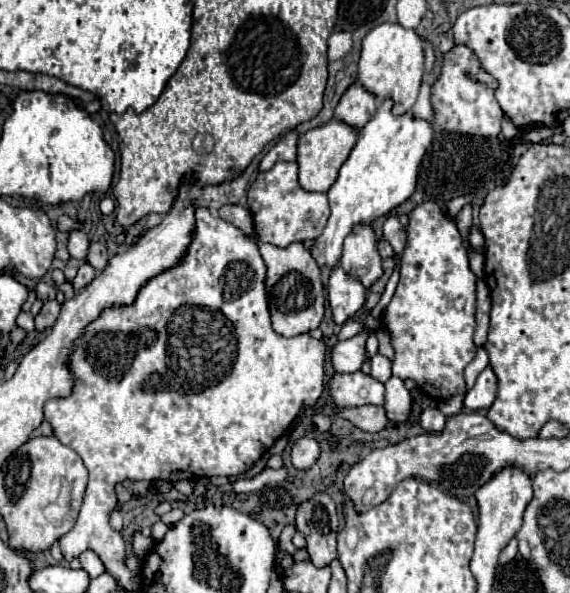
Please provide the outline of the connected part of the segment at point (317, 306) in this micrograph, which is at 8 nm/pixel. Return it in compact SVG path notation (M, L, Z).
M292 242L286 248L272 244L260 244L260 254L268 266L266 290L268 306L272 314L272 326L282 336L300 336L320 326L324 318L324 284L320 266L312 258L310 250L302 242Z

